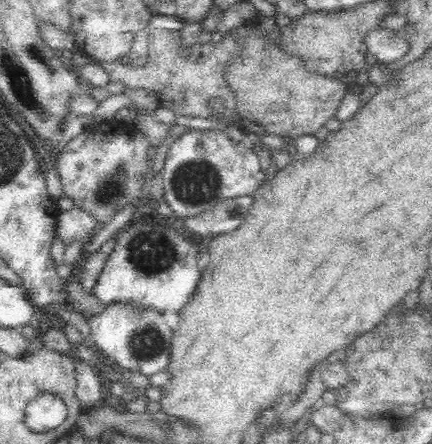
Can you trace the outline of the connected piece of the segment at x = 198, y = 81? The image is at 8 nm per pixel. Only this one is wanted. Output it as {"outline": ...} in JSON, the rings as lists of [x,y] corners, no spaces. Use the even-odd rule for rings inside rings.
{"outline":[[[153,28],[146,39],[147,62],[140,67],[128,67],[120,65],[119,62],[98,62],[88,58],[80,50],[73,51],[73,63],[79,67],[96,63],[101,66],[109,75],[112,81],[121,81],[130,89],[144,89],[153,91],[161,105],[176,112],[176,115],[190,117],[208,118],[212,111],[208,107],[210,99],[216,98],[220,89],[224,91],[224,67],[234,57],[240,48],[230,36],[223,36],[217,46],[209,42],[205,44],[194,44],[191,49],[191,56],[184,58],[180,56],[180,33],[175,31]]]}

